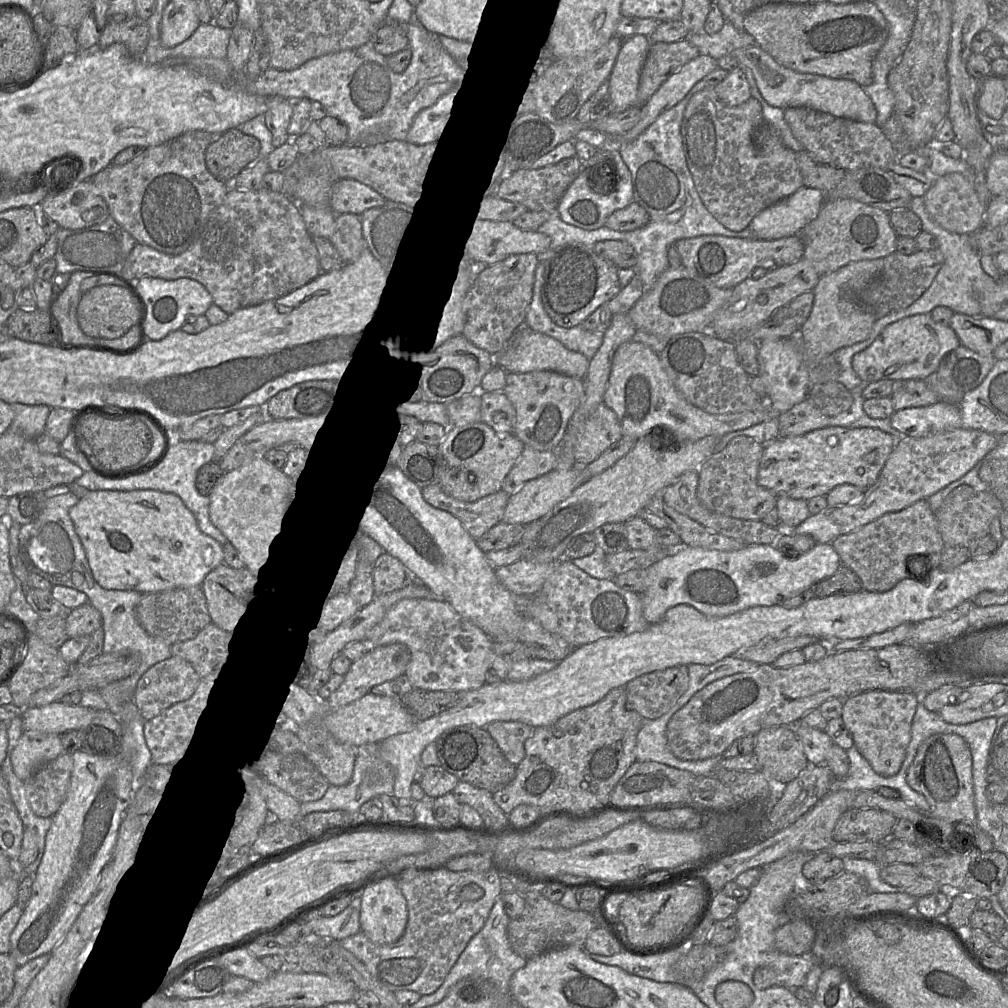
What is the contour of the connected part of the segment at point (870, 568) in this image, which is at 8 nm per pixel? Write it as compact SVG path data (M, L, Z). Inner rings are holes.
M926 499L841 535L831 545L841 563L858 575L863 590L869 592L886 592L903 579L918 579L931 569L939 568L945 546L935 513Z

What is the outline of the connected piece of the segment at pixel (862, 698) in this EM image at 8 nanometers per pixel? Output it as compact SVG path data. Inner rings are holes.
M867 690L842 699L841 718L853 738L854 747L857 748L878 774L893 776L900 770L911 740L912 721L919 698L921 697L917 697L911 691Z

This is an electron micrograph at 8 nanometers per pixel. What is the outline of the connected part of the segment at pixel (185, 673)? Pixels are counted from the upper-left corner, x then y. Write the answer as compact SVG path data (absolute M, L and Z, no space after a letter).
M171 656L153 665L139 679L133 695L141 718L144 721L151 720L172 705L188 699L195 691L199 681L200 678L190 663L177 656Z

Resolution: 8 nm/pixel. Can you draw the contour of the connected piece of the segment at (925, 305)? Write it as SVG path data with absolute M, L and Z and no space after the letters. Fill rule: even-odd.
M922 196L913 197L909 209L915 213L921 220L922 230L932 234L938 242L938 249L944 256L944 263L932 281L929 288L910 306L901 309L876 320L873 324L871 333L867 339L851 346L842 347L833 353L835 360L840 366L840 375L837 382L843 384L849 391L861 384L862 380L852 368L853 356L869 347L876 337L890 324L893 324L903 318L917 315L930 314L930 312L939 306L945 306L953 310L954 313L966 314L972 317L982 316L979 303L980 292L991 292L994 290L996 281L992 279L982 268L980 262L980 253L974 246L972 234L956 234L945 230L938 225L926 210Z

